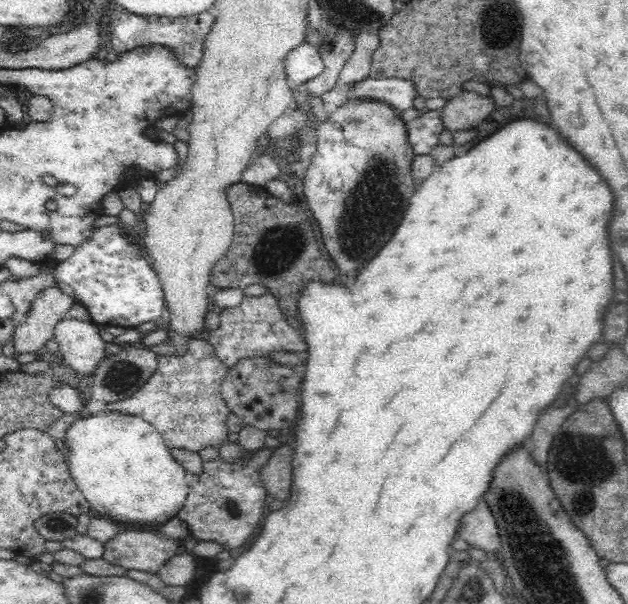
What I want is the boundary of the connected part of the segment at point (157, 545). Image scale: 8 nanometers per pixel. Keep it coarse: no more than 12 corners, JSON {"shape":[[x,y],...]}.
{"shape":[[156,532],[117,533],[106,561],[157,573],[178,556],[174,539]]}

